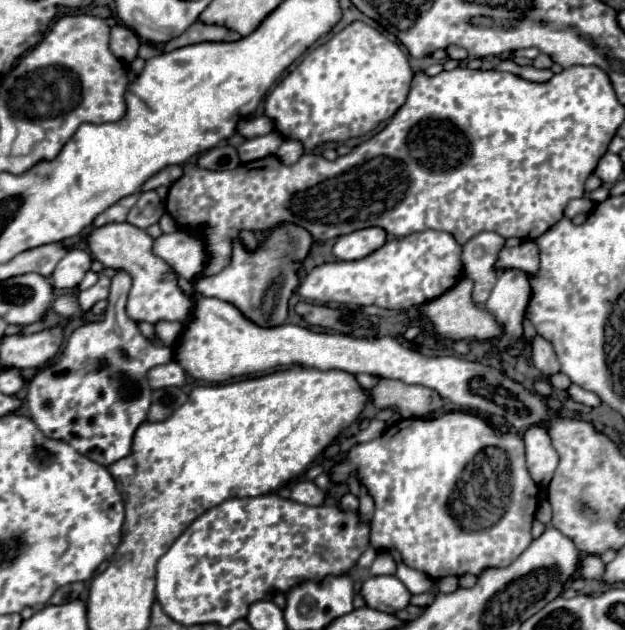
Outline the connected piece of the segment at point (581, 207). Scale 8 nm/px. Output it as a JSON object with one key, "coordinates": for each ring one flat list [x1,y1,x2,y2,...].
{"coordinates":[[585,197,573,199,573,201,569,201,567,207,565,207,565,217,573,219,577,213,589,213,589,211,593,209,593,205,595,205,595,203,593,203,591,199,585,199]]}

